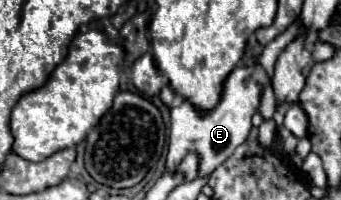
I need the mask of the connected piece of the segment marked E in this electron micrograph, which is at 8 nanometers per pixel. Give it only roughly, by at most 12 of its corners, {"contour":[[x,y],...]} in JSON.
{"contour":[[259,61],[223,81],[221,99],[201,111],[171,109],[163,171],[187,153],[207,177],[247,139],[269,83]]}

